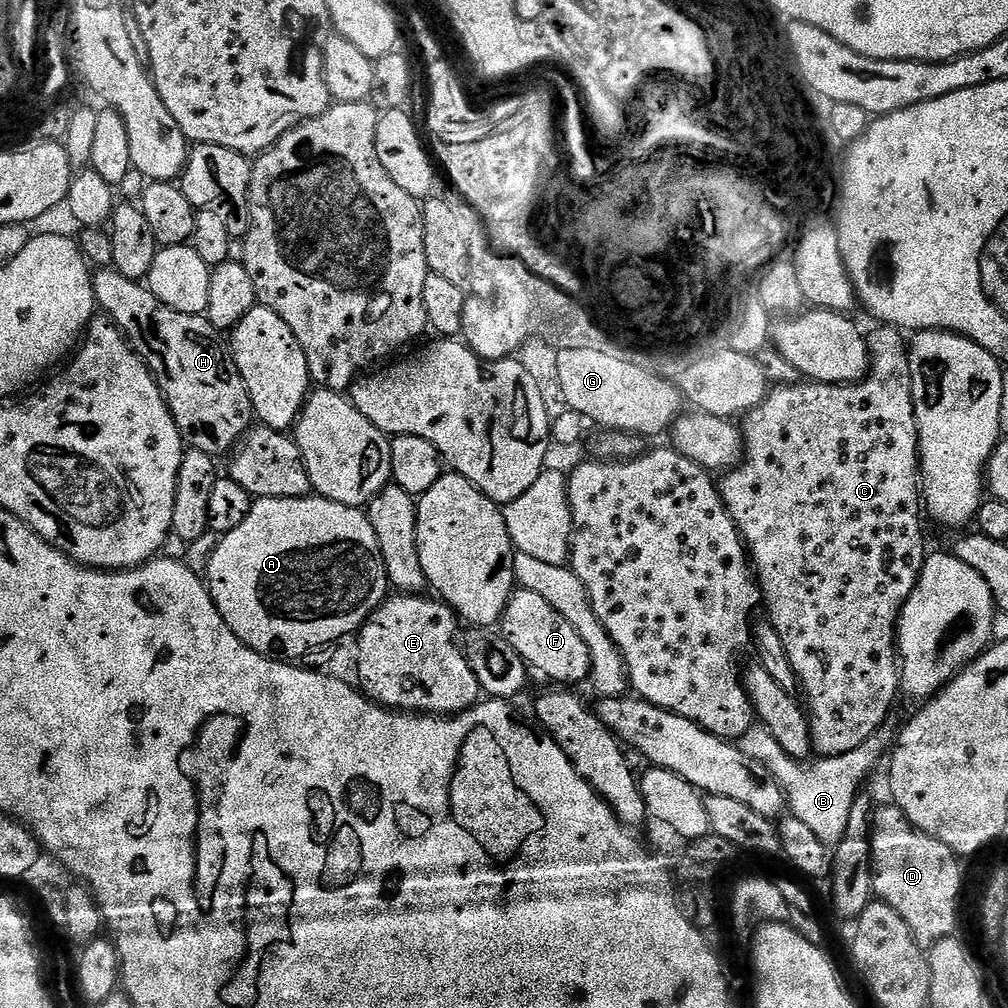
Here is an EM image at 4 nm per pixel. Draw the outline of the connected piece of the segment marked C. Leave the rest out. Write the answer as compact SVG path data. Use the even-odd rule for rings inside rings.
M880 326L876 333L870 336L870 371L863 380L857 380L855 384L822 384L819 382L804 382L808 384L788 384L785 388L773 387L765 396L761 404L747 413L742 420L742 435L746 445L746 451L743 461L736 465L727 473L728 476L722 480L722 495L725 503L728 505L728 512L736 519L739 525L741 535L747 540L747 547L750 549L751 555L755 557L755 565L758 567L759 575L764 575L763 583L766 587L763 589L763 597L766 604L780 611L780 617L775 617L774 623L781 633L786 634L786 644L789 649L796 648L796 672L800 675L804 682L804 688L809 692L807 707L810 709L811 731L814 733L814 748L821 757L837 756L838 754L846 754L850 750L854 750L854 746L862 746L862 742L866 742L866 738L870 738L879 728L885 727L888 715L892 712L892 703L899 697L902 692L902 668L898 663L898 621L900 613L904 609L912 592L916 588L916 583L920 578L920 572L924 569L926 559L926 551L924 552L924 524L920 521L920 508L922 512L922 469L920 467L920 430L921 425L918 423L918 408L916 412L916 392L912 389L912 360L908 357L908 344L904 341L905 333L895 326Z

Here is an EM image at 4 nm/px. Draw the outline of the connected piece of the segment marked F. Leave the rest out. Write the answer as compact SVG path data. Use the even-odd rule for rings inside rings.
M521 587L504 612L502 631L512 641L512 645L520 649L525 661L533 665L536 663L546 675L553 676L556 682L587 681L591 677L590 646L579 632L576 621L548 601L543 591Z

